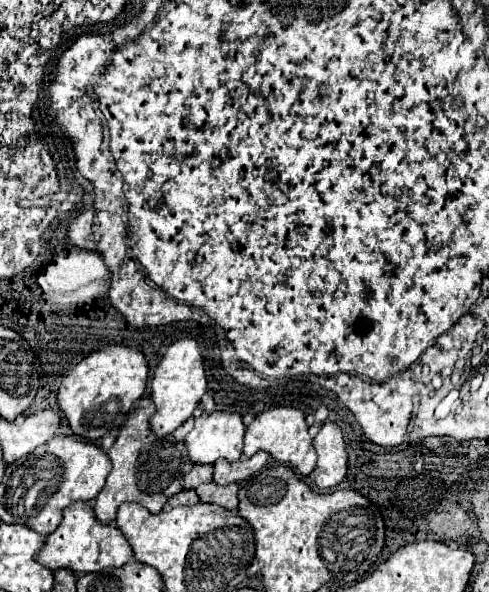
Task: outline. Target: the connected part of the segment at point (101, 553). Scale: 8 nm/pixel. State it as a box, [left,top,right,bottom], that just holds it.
[37,501,133,573]

